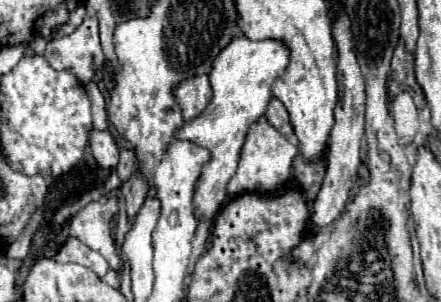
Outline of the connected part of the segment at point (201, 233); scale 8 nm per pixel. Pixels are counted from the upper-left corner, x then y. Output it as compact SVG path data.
M240 35L230 41L226 49L214 59L212 71L210 71L210 85L214 91L214 97L210 105L204 109L204 113L192 121L186 121L182 129L178 129L176 137L178 139L188 139L196 145L206 147L212 153L212 159L204 165L202 175L196 185L196 197L194 197L194 207L200 217L198 233L192 241L194 245L194 257L190 271L194 269L194 263L204 251L204 243L210 235L212 219L218 213L220 205L226 199L226 185L230 177L236 173L238 159L242 145L246 141L246 133L252 123L256 123L264 113L266 105L272 99L272 83L276 77L280 77L290 63L290 49L286 47L284 41L276 39L264 39L264 41L250 41L248 37Z

